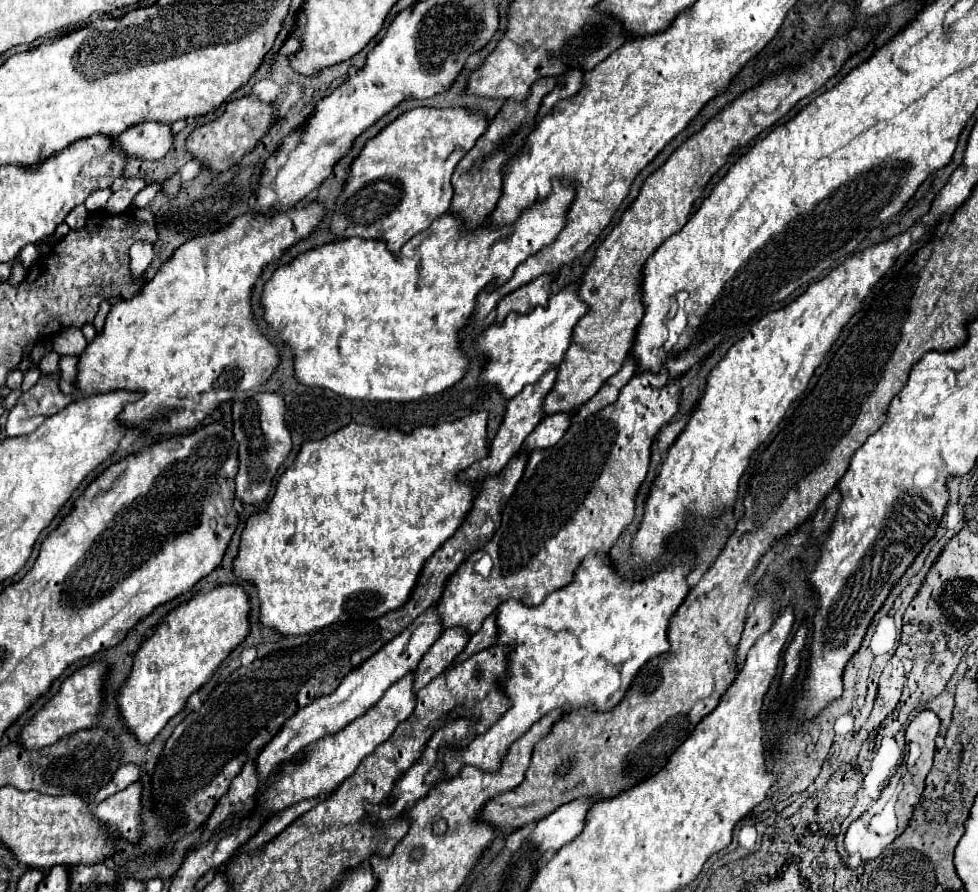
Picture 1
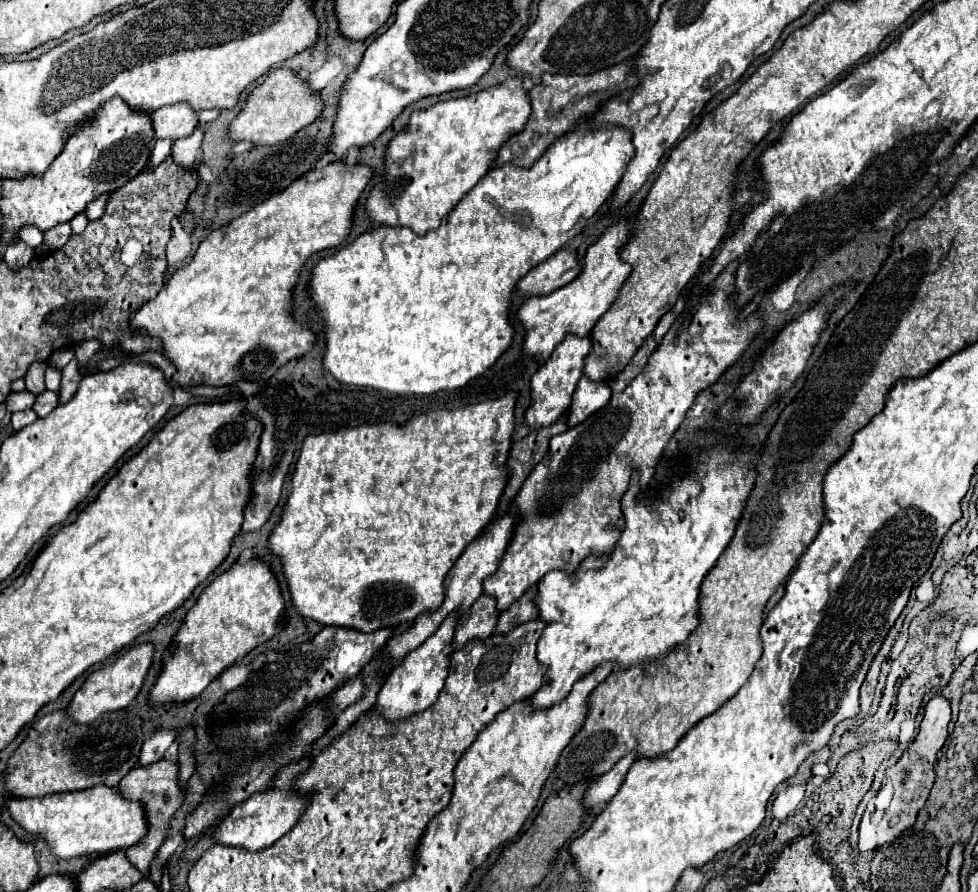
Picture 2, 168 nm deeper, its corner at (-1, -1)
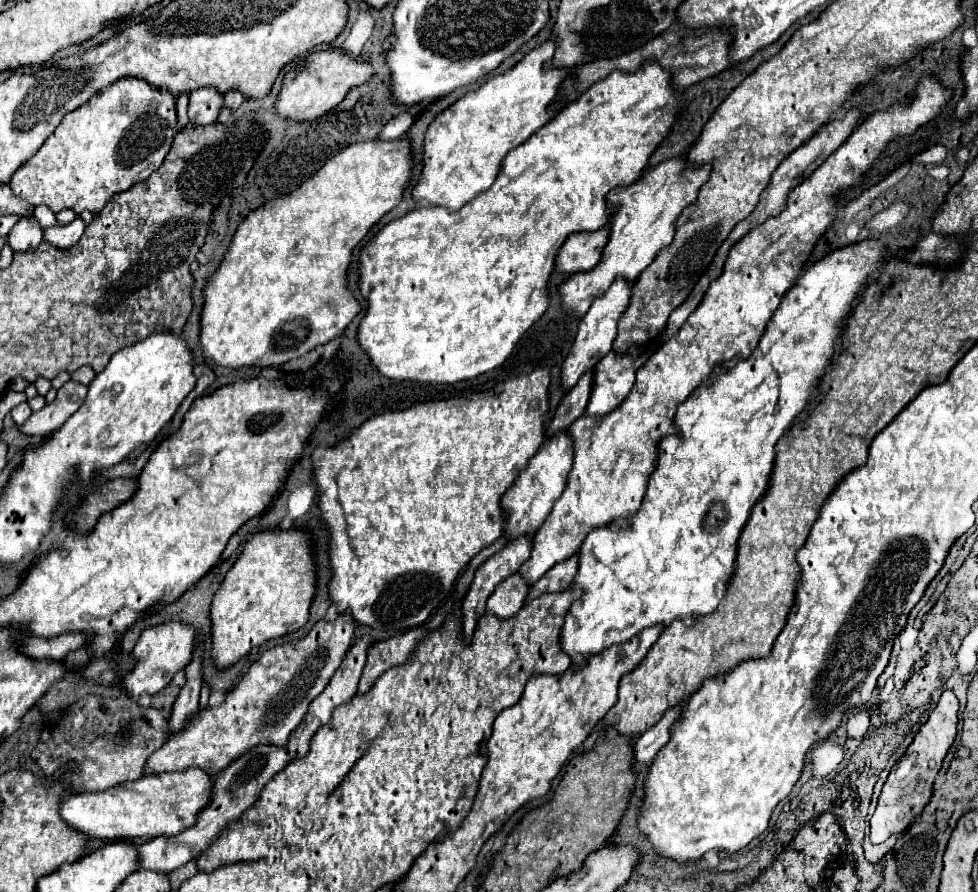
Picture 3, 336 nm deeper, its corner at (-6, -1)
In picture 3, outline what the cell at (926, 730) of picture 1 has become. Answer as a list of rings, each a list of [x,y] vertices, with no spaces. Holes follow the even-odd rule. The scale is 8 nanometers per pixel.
[[[945,690],[939,698],[937,708],[931,712],[929,720],[921,726],[913,744],[907,748],[905,756],[891,768],[889,778],[883,784],[883,790],[881,790],[881,796],[877,802],[877,810],[869,820],[869,826],[871,826],[869,838],[873,844],[881,844],[887,838],[897,836],[903,830],[907,830],[921,816],[923,808],[929,804],[935,776],[941,770],[947,750],[955,742],[957,712],[959,712],[959,700],[955,698],[955,694],[951,690]]]

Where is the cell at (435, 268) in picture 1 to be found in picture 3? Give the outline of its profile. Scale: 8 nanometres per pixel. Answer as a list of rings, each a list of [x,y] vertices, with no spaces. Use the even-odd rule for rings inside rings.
[[[645,64],[639,72],[623,74],[623,72],[611,72],[605,80],[599,80],[583,92],[577,100],[569,102],[551,122],[547,122],[541,130],[537,130],[525,144],[511,150],[501,164],[501,170],[495,178],[495,184],[481,192],[477,198],[473,198],[469,204],[465,204],[459,212],[449,212],[445,208],[419,208],[403,218],[397,218],[383,226],[377,236],[373,236],[361,250],[359,250],[359,290],[365,300],[365,316],[359,322],[357,328],[357,342],[361,350],[367,354],[371,366],[391,380],[411,380],[411,382],[423,382],[423,384],[457,384],[463,380],[473,380],[497,366],[501,366],[509,354],[513,352],[519,338],[541,318],[541,314],[547,310],[547,284],[549,276],[553,272],[553,262],[567,240],[567,236],[575,232],[593,232],[607,224],[607,206],[605,196],[609,190],[619,186],[633,184],[639,174],[643,172],[649,156],[653,150],[661,144],[661,140],[667,136],[669,128],[675,122],[675,114],[681,108],[681,100],[677,100],[675,92],[669,84],[669,72],[665,72],[659,64]]]

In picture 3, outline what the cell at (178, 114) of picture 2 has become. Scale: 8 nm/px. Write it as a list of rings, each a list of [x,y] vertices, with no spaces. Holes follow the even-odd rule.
[[[199,88],[189,96],[189,122],[197,126],[209,126],[221,112],[223,96],[215,88]]]

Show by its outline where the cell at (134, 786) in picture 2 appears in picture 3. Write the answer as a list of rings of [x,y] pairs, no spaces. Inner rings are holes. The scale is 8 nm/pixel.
[[[349,614],[339,616],[335,622],[321,620],[303,640],[267,650],[227,694],[221,706],[199,710],[183,732],[171,736],[157,752],[153,752],[153,756],[149,756],[145,774],[201,768],[209,776],[215,776],[231,764],[231,760],[259,744],[285,744],[305,716],[307,706],[323,692],[341,666],[345,652],[351,648],[353,628],[355,622]]]

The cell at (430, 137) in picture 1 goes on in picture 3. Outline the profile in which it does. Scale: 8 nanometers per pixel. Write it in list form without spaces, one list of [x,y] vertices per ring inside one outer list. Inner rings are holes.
[[[551,40],[543,42],[517,66],[487,80],[479,90],[467,92],[435,116],[425,132],[421,178],[411,190],[415,204],[425,202],[427,206],[443,206],[457,212],[495,182],[501,160],[509,150],[523,144],[555,116],[547,106],[555,100],[569,70],[543,68],[543,64],[553,58],[553,52],[555,44]]]

